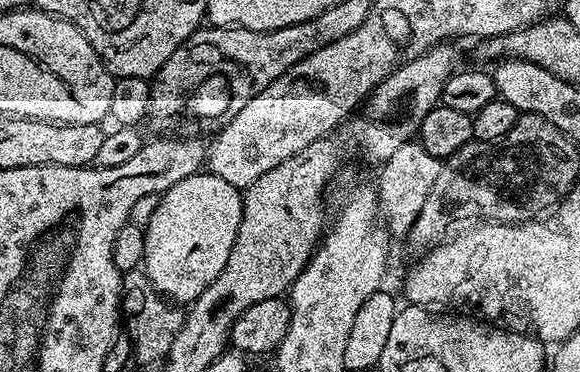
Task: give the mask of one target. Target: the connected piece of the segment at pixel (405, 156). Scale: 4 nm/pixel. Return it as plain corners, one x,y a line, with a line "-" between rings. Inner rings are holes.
419,141
401,144
399,150
383,162
380,177
376,180
378,208
383,224
393,236
407,236
411,227
420,219
441,166
442,161
428,154

